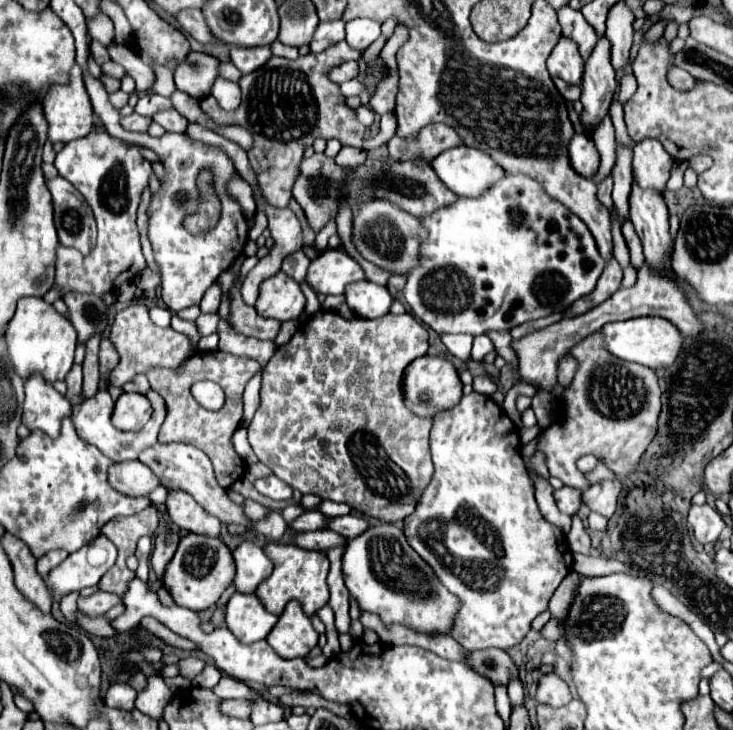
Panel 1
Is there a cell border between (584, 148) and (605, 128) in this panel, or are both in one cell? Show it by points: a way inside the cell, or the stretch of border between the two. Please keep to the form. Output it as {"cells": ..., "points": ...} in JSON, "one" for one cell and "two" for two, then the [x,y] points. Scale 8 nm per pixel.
{"cells":"two","points":[[591,137],[598,152],[600,152],[601,158],[599,170],[591,178]]}

